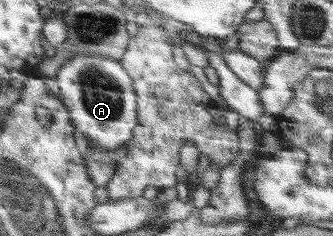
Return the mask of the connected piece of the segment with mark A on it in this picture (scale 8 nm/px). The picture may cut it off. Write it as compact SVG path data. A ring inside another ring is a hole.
M81 53L79 57L65 59L54 77L59 86L59 98L69 112L76 131L80 131L91 147L115 153L134 136L137 125L138 99L133 79L120 61L105 55Z

